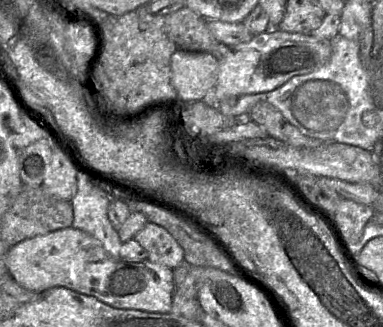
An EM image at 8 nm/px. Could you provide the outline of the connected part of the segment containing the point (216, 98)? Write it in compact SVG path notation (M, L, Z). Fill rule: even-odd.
M271 27L247 42L229 46L228 55L219 60L215 85L201 101L224 114L220 104L229 98L275 90L292 77L308 74L326 64L332 53L331 42L331 39L319 39L313 35Z

